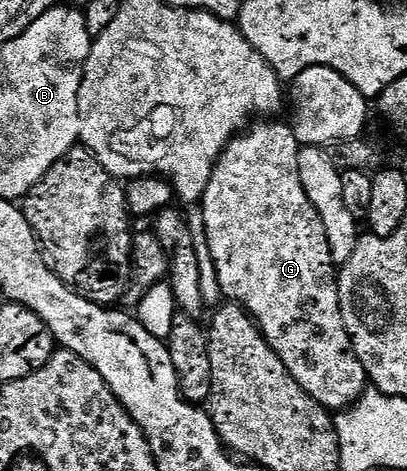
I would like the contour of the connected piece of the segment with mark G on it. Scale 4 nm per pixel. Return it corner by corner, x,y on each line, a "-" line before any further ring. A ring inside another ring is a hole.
276,121
257,122
255,125
249,126
243,133
237,135
228,144
223,154
220,155
220,160
212,171
212,176
202,200
210,253
213,254
214,267
217,270
218,281
221,283
223,298
240,304
255,319
256,325
264,335
265,341
274,349
274,353
278,353
282,365
286,365
286,369
294,377
294,381
298,381
298,385
302,385
302,389
310,398
328,408
329,412
339,413
347,411
349,407
355,405
363,397
370,380
362,369
362,361
358,361
358,357
354,353
352,342
346,333
346,325
342,321
338,285
336,284
338,267
337,264
332,262
332,254
330,253
328,238
326,237
326,229
322,225
322,217
318,217
318,213
314,209
306,189
302,189
302,177
298,169
298,153
301,145
295,139
292,128
287,122
286,124
272,122

